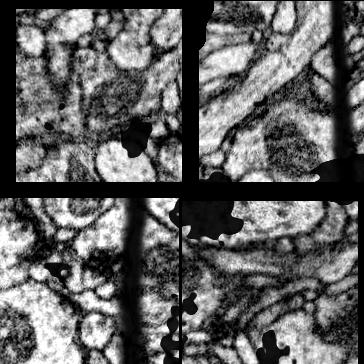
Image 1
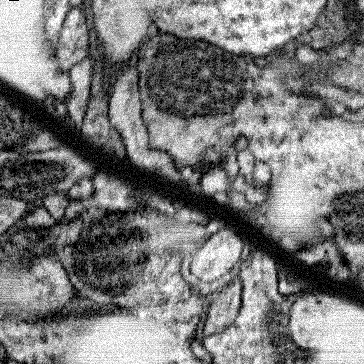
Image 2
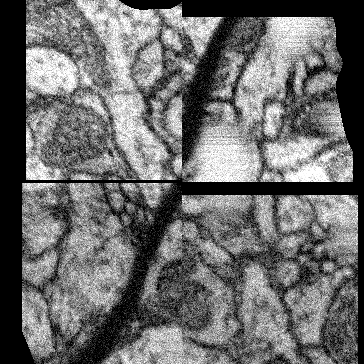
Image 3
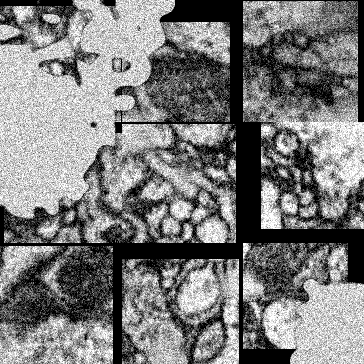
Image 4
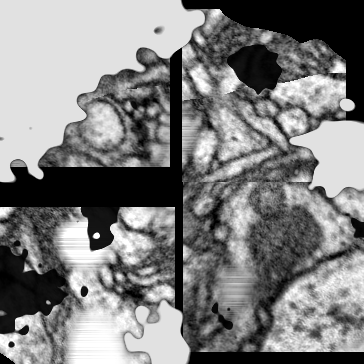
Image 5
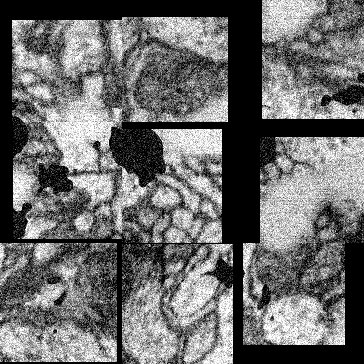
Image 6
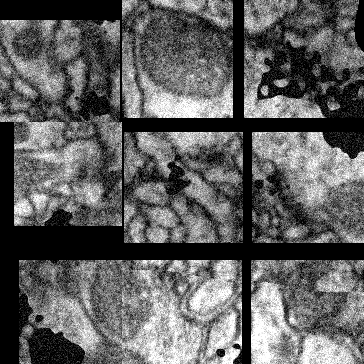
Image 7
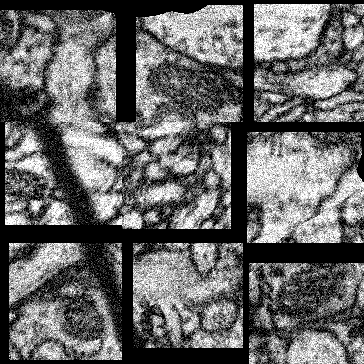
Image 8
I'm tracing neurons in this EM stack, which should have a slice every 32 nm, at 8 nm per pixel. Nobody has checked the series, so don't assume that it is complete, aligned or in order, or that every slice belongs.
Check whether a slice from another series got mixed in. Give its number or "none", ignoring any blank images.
none

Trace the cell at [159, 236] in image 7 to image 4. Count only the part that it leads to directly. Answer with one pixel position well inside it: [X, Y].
[170, 227]

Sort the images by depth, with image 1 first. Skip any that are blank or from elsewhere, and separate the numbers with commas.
1, 8, 5, 3, 4, 6, 2, 7

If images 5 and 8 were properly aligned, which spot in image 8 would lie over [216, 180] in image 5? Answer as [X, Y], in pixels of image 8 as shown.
[123, 172]

